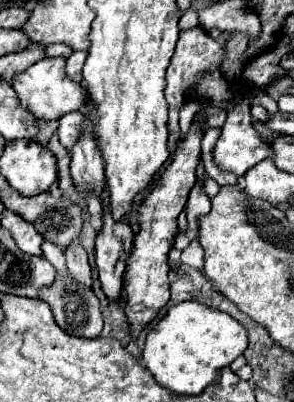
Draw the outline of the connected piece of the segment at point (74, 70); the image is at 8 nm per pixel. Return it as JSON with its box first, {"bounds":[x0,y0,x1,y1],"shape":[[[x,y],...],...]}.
{"bounds":[67,51,87,81],"shape":[[[75,51],[69,59],[67,59],[67,75],[73,79],[73,81],[83,81],[81,77],[81,69],[83,69],[83,63],[87,59],[87,51]]]}

